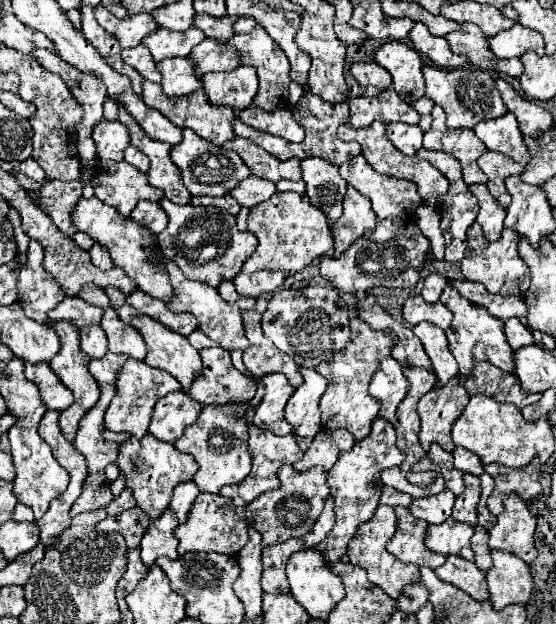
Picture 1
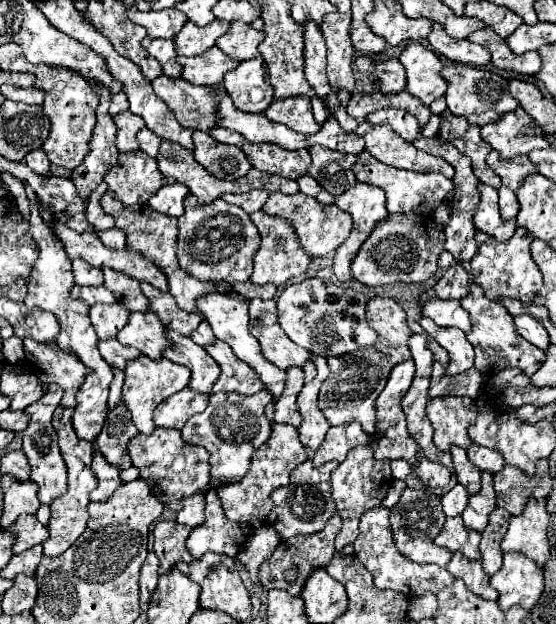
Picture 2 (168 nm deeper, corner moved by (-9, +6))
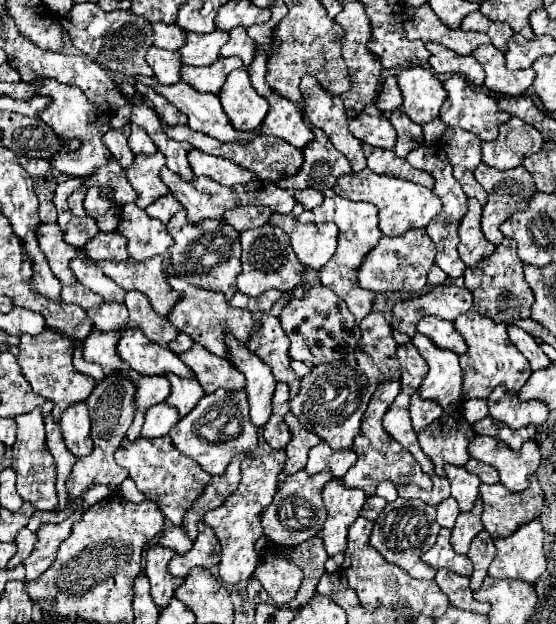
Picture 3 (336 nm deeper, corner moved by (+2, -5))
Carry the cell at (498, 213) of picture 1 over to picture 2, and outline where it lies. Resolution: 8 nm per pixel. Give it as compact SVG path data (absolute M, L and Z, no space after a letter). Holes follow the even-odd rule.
M479 183L477 189L481 191L481 201L479 201L479 205L475 209L475 217L473 217L475 229L495 237L497 241L511 239L517 229L517 223L515 223L515 219L501 217L499 205L497 205L497 189L493 189L491 185L485 185L485 183Z

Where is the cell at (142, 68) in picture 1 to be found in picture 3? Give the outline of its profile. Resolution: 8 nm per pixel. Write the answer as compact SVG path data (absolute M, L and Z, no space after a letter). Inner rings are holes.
M152 46L146 54L146 60L152 66L154 76L158 78L160 84L176 84L180 80L180 68L182 68L180 52L170 52Z

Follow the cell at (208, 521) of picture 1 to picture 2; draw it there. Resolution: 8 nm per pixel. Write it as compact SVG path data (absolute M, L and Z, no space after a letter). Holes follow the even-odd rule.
M209 489L205 497L205 523L195 527L187 539L187 549L193 559L199 559L203 553L225 553L235 557L241 545L247 541L247 535L241 529L241 523L229 521L223 513L217 489Z

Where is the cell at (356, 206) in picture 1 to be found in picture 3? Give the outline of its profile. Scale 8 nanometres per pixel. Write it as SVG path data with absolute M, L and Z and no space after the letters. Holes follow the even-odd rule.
M326 196L324 202L316 206L312 212L316 222L334 222L338 226L338 248L336 248L336 254L330 258L330 262L324 268L320 268L320 282L332 288L348 304L348 310L354 314L356 324L360 324L362 318L370 314L372 302L376 298L376 292L360 288L356 278L356 272L362 266L362 260L382 238L382 232L378 228L376 206L368 202L352 202L342 196Z

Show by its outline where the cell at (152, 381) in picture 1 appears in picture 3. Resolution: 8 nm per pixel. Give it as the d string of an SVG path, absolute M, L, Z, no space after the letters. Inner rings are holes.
M128 370L124 374L128 378L132 378L134 384L136 384L138 410L136 410L136 416L134 416L134 424L128 430L128 438L136 440L136 438L140 438L140 428L142 428L144 412L150 406L160 404L160 402L164 402L168 398L168 394L170 394L170 382L168 382L166 376L144 376L144 374L138 374L134 370Z

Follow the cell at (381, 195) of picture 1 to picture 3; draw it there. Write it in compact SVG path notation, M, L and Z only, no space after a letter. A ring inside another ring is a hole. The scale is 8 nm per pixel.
M364 168L362 172L356 172L356 174L340 176L334 184L334 192L338 196L354 200L354 202L374 204L378 208L380 230L384 236L402 236L404 232L408 232L412 228L424 228L440 212L440 198L434 196L432 190L428 190L420 184L408 182L408 180L372 174L368 168Z

